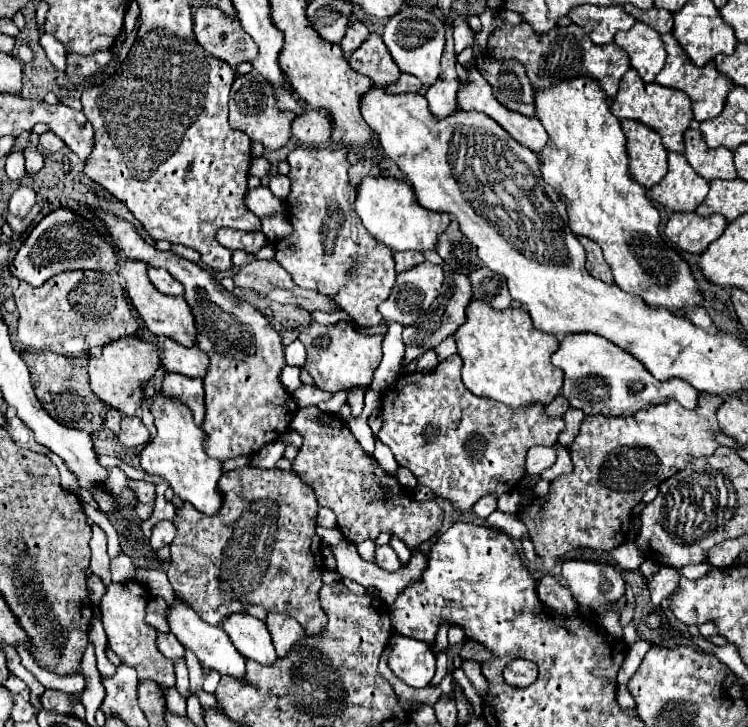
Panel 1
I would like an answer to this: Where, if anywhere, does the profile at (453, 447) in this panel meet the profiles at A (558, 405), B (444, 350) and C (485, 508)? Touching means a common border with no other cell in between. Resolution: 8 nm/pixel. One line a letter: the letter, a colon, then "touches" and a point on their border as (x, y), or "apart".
A: touches (549, 415)
B: touches (447, 357)
C: touches (482, 496)

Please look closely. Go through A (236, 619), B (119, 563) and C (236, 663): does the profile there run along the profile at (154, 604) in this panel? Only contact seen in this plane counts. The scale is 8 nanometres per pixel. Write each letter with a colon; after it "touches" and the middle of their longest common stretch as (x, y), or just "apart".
A: apart
B: apart
C: touches (167, 618)

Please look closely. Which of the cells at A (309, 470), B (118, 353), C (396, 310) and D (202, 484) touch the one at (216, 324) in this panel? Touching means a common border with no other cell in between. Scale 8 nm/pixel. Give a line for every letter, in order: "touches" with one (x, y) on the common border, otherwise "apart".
A: touches (292, 418)
B: apart
C: apart
D: touches (205, 451)

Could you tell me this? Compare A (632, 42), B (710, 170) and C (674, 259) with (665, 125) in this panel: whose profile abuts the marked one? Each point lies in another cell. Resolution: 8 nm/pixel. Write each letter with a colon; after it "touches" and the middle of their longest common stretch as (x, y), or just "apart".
A: touches (640, 76)
B: touches (683, 139)
C: touches (612, 112)

